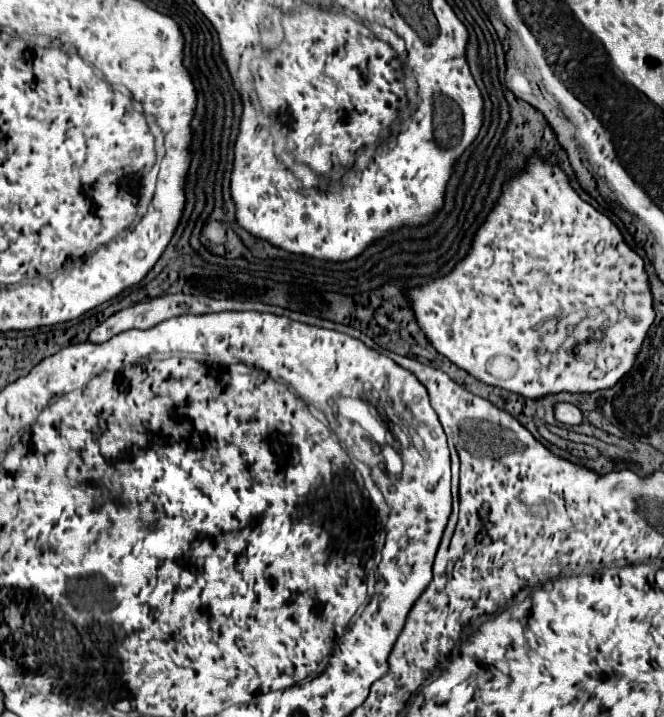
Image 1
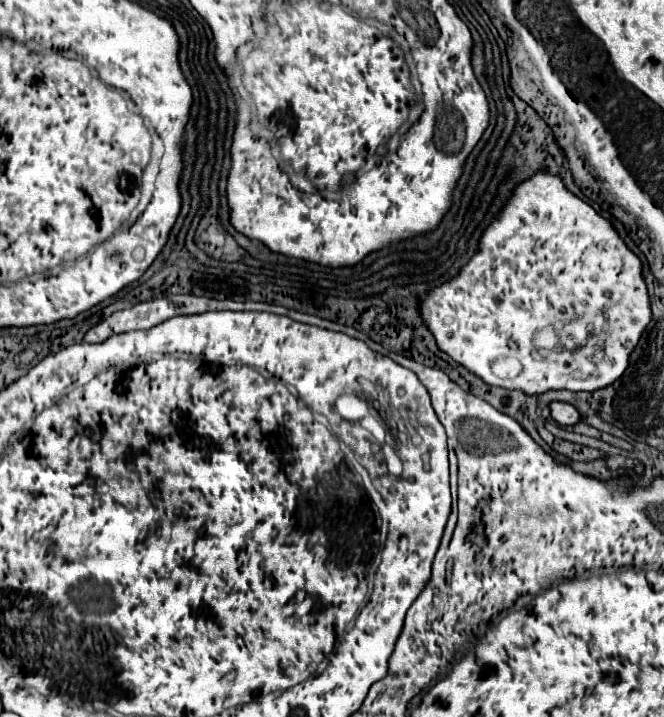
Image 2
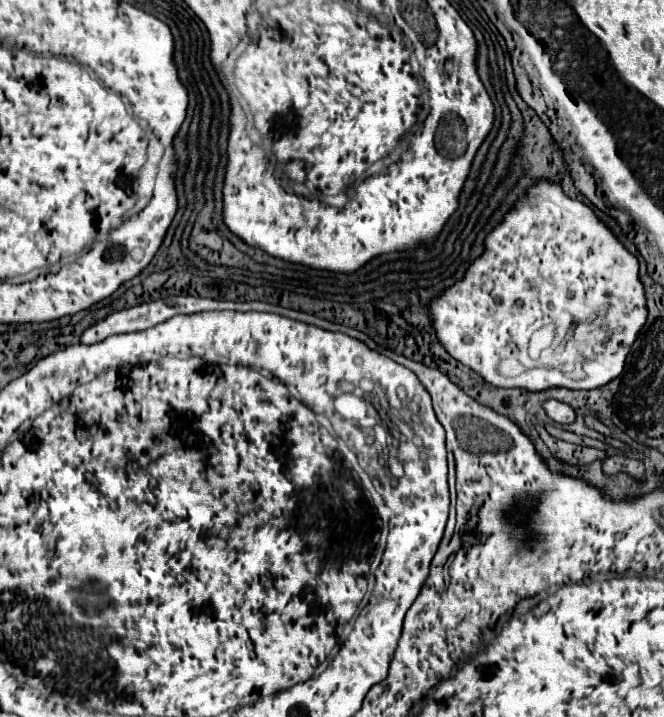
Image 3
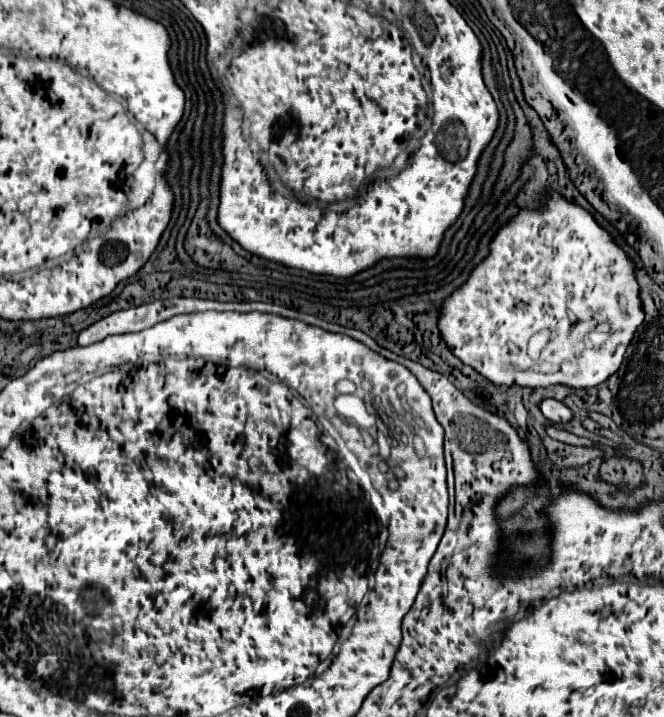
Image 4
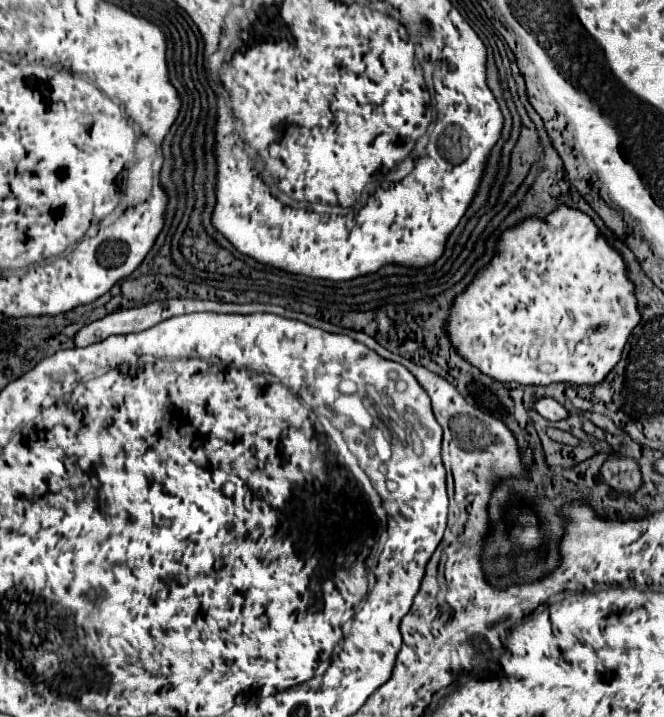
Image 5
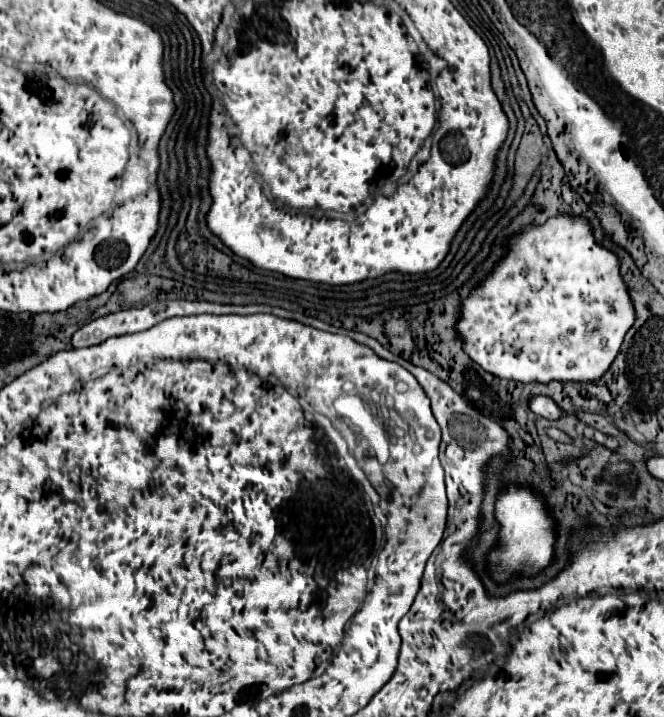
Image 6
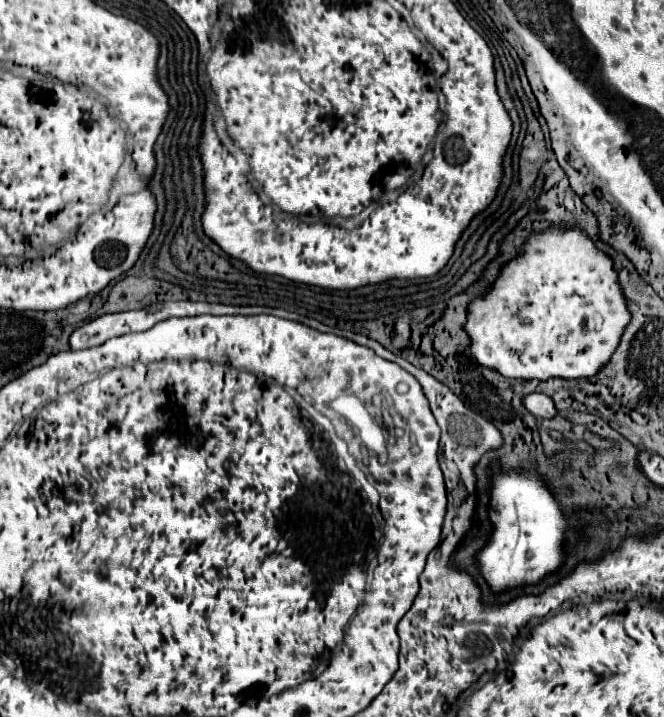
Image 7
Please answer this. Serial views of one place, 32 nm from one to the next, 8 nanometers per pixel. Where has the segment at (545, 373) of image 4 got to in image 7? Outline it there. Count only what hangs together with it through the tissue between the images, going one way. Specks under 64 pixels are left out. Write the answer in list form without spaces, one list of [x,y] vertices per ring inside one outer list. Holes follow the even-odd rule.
[[[550,226],[546,232],[530,236],[524,254],[504,266],[494,288],[484,300],[470,304],[470,316],[464,324],[472,336],[472,354],[486,366],[506,378],[548,380],[548,378],[588,378],[608,362],[618,346],[622,328],[630,322],[624,296],[618,288],[618,276],[612,260],[594,248],[588,236],[578,228]]]

